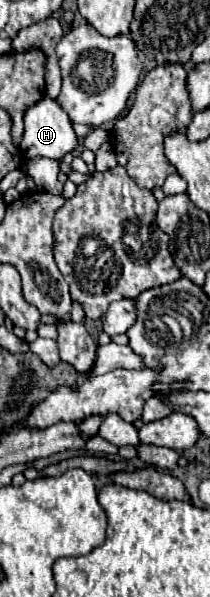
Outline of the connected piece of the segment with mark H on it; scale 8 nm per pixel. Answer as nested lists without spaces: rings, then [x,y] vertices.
[[[43,97],[33,107],[29,107],[25,111],[23,121],[25,121],[25,133],[23,133],[23,141],[19,143],[19,149],[21,149],[23,157],[27,157],[27,159],[47,157],[47,159],[61,161],[65,153],[69,153],[77,147],[77,135],[71,127],[69,117],[61,109],[61,105],[51,97]]]

